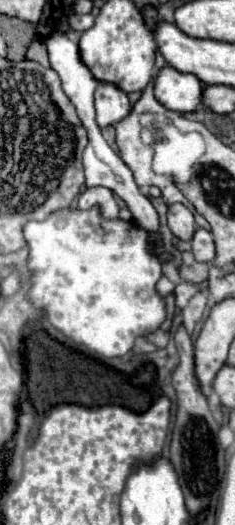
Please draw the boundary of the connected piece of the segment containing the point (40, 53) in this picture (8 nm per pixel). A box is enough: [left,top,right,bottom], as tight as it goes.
[25,40,49,66]

